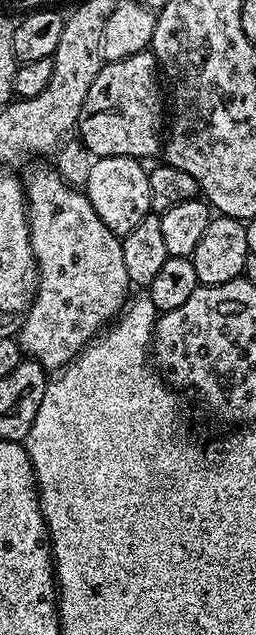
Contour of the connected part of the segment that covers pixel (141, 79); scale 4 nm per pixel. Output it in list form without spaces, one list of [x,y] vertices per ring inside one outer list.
[[[150,50],[104,63],[97,78],[93,78],[93,86],[89,86],[89,94],[85,94],[77,125],[78,139],[82,140],[92,156],[144,158],[160,155],[165,116],[163,120],[159,80],[161,69],[155,60],[155,53]]]

